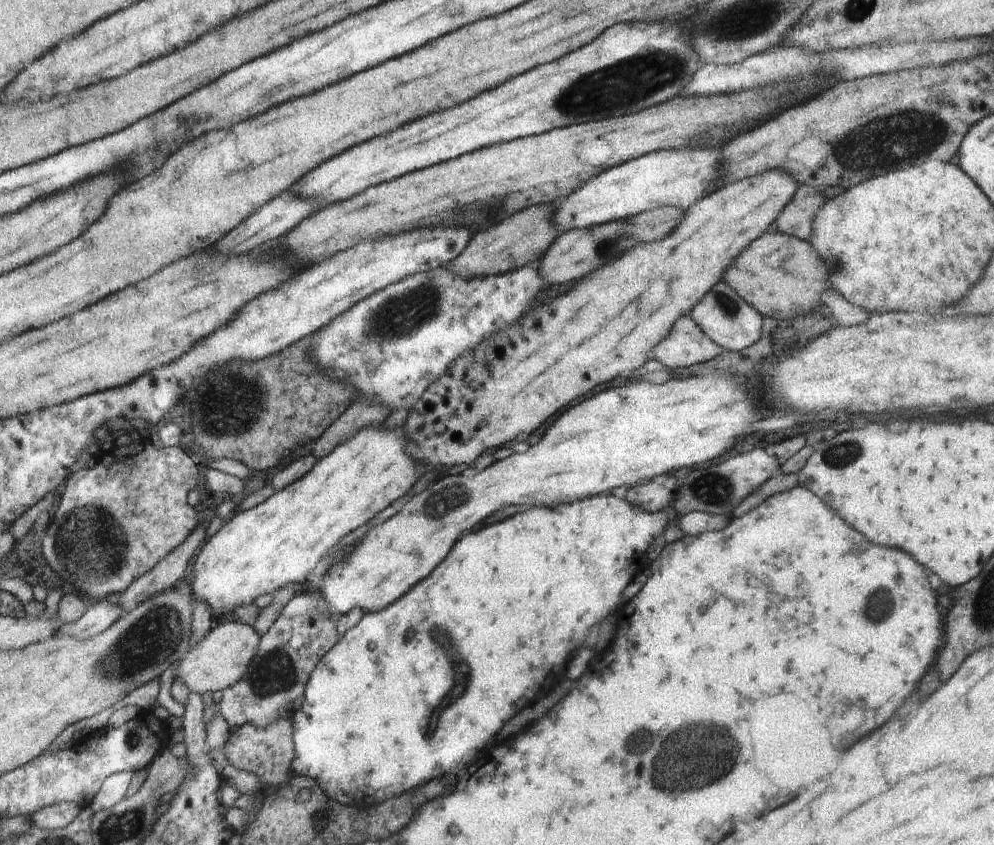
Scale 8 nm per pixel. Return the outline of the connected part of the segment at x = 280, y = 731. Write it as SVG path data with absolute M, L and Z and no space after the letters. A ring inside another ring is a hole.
M280 719L267 728L258 728L253 724L242 725L222 749L222 762L230 762L240 770L251 772L263 780L260 790L264 796L274 792L276 788L294 776L293 760L296 758L296 744L293 742L293 721Z

